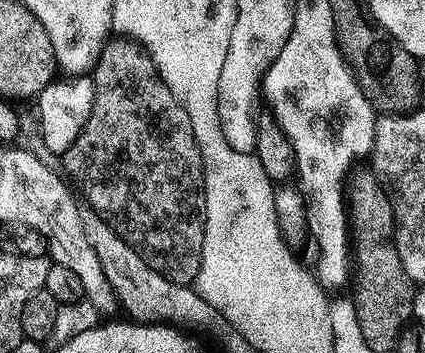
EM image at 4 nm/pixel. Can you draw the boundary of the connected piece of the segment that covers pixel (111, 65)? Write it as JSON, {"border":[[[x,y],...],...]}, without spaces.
{"border":[[[116,35],[105,41],[90,76],[94,83],[94,107],[90,107],[90,119],[86,119],[86,127],[82,127],[78,139],[74,139],[74,143],[70,143],[70,147],[62,154],[64,169],[72,176],[71,184],[73,186],[76,184],[80,188],[81,195],[88,200],[85,201],[87,208],[94,210],[126,244],[134,247],[134,251],[138,251],[140,258],[151,269],[158,271],[158,275],[179,285],[192,285],[202,263],[206,203],[204,202],[204,160],[202,151],[198,147],[198,139],[194,137],[194,127],[190,127],[190,115],[186,115],[182,103],[178,103],[170,87],[166,87],[166,83],[160,78],[160,72],[156,70],[156,65],[150,59],[148,52],[137,41],[127,37]]]}

